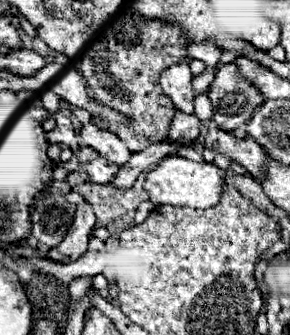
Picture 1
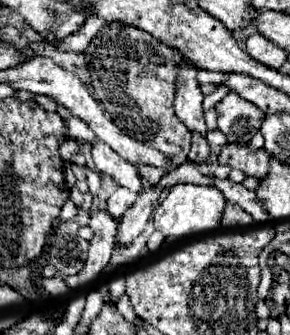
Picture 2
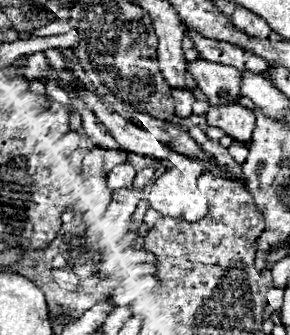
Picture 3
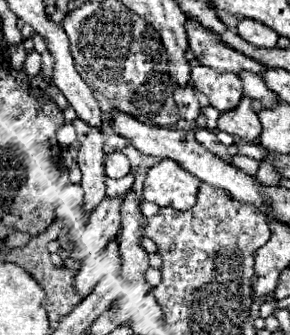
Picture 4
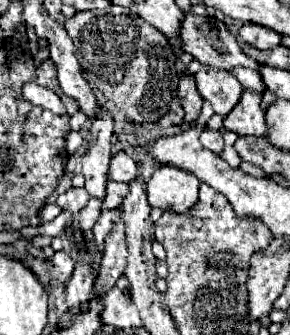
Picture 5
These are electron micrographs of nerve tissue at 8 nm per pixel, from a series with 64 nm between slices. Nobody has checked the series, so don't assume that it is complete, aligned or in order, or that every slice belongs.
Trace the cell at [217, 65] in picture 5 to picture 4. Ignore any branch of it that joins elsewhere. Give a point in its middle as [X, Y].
[207, 49]

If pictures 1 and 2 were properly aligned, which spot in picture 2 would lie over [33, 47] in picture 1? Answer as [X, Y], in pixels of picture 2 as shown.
[24, 45]

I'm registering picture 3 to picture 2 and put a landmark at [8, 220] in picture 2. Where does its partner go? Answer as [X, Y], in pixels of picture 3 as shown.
[15, 220]

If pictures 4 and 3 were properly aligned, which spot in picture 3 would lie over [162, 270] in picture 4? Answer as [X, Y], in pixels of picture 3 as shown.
[168, 279]

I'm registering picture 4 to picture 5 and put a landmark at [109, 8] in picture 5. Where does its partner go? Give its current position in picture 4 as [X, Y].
[105, 3]

